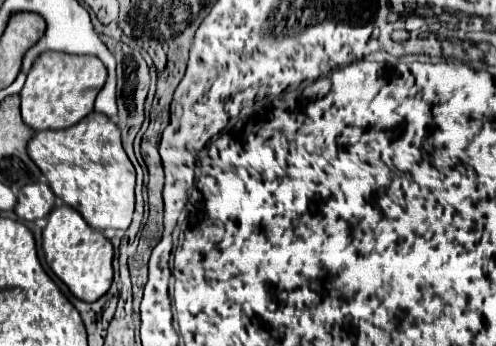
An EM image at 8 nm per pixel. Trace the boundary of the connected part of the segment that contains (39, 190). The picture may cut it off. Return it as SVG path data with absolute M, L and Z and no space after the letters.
M34 183L22 187L18 193L18 207L14 209L16 215L24 221L36 221L48 217L56 201L56 195L46 183Z

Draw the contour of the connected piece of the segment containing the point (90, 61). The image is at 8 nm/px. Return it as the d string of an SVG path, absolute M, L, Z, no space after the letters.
M58 51L42 53L26 79L26 85L20 93L22 99L22 119L34 131L44 129L68 129L82 121L88 113L94 111L94 99L104 87L108 71L98 57L88 55L68 55Z

